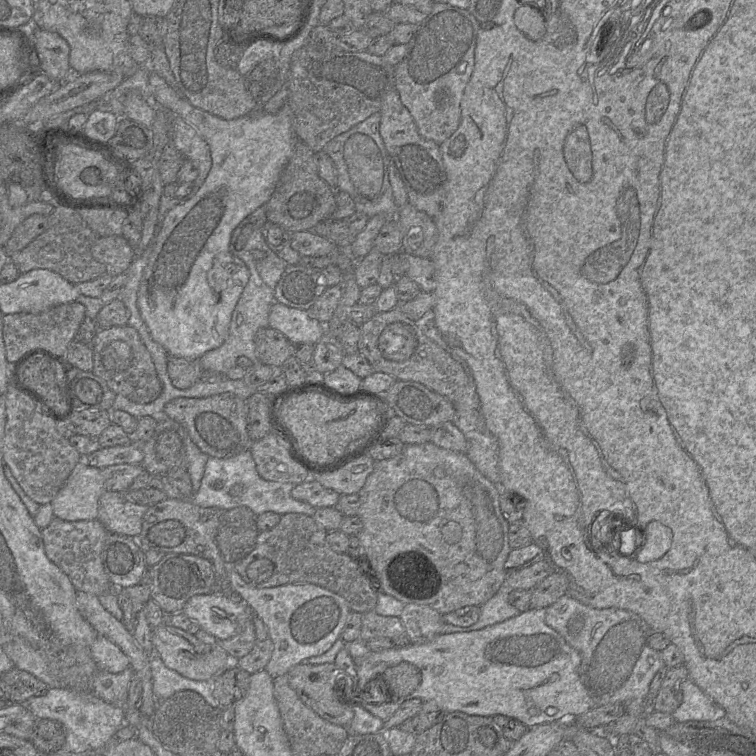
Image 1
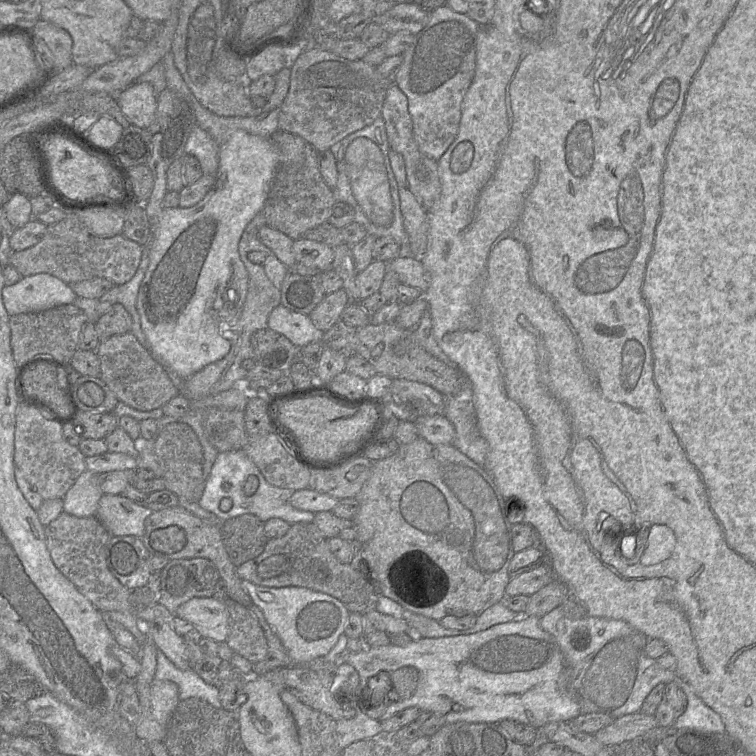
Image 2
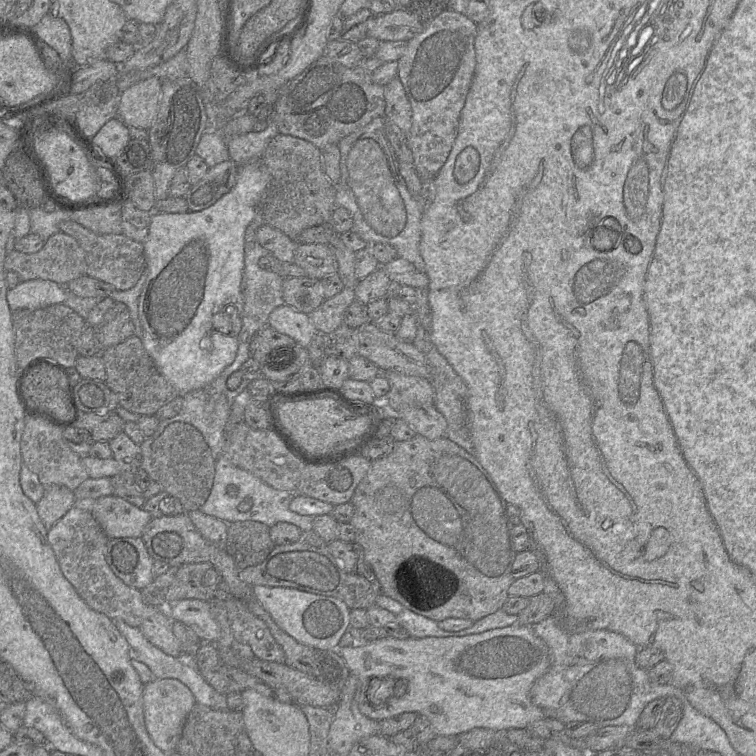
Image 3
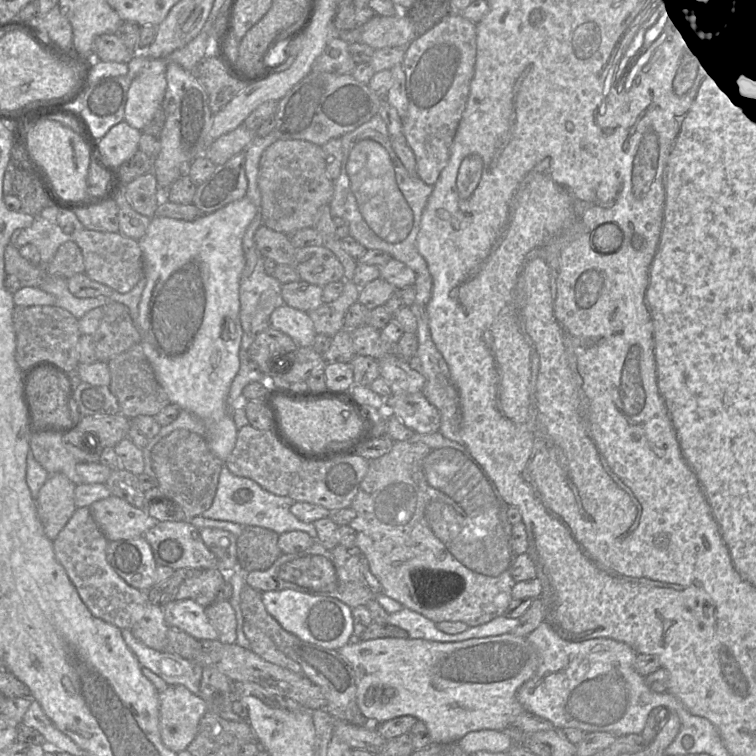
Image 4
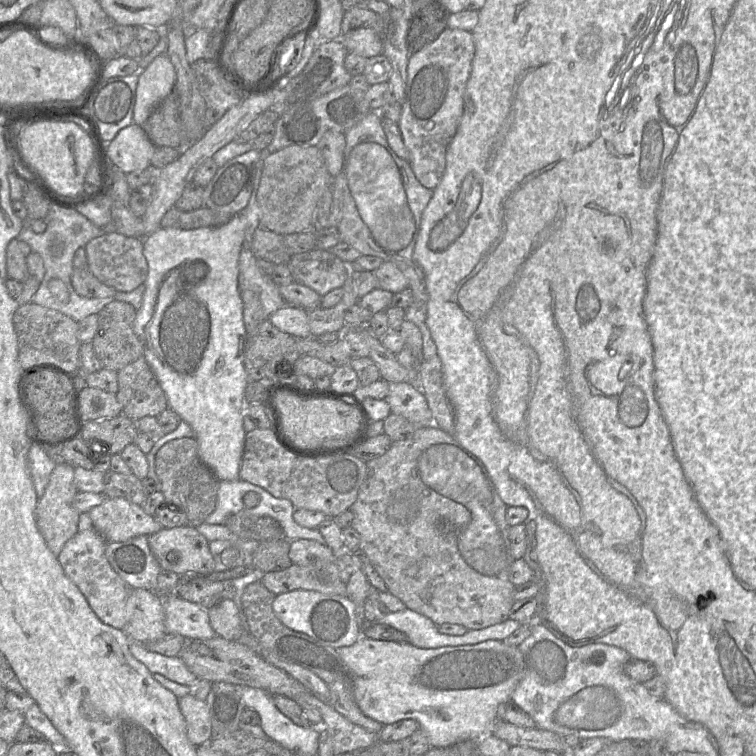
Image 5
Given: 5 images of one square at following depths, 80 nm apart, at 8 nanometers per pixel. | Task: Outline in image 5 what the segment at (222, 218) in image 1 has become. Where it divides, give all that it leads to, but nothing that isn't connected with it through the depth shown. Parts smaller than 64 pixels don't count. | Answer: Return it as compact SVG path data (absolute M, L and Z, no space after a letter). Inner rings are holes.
M240 212L231 217L219 227L203 227L193 230L160 227L152 234L143 238L143 254L147 261L148 273L143 295L142 306L137 311L134 321L134 331L144 345L144 356L150 364L161 388L168 400L168 407L176 411L182 420L194 430L198 442L198 452L201 460L215 476L221 480L237 480L245 447L246 431L243 426L245 390L247 378L245 373L245 353L247 348L247 332L243 320L243 302L238 288L238 259L243 242L246 218Z

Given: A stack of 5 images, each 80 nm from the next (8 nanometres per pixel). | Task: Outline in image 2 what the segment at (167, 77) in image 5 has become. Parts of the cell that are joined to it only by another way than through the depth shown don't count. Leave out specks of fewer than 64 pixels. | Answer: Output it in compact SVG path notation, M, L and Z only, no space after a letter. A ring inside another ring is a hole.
M134 82L119 95L117 104L127 120L148 129L155 119L158 94L148 82Z

